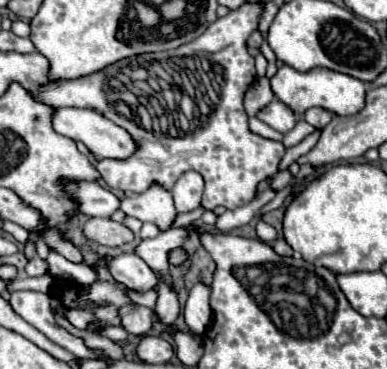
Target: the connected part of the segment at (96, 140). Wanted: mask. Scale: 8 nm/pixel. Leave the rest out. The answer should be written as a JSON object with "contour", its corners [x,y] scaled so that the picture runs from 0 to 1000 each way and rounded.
{"contour":[[[145,293],[134,309],[134,347],[160,363],[176,369],[186,379],[207,379],[227,396],[233,417],[243,434],[264,434],[264,428],[331,428],[346,407],[351,390],[336,374],[336,363],[326,363],[326,352],[315,352],[310,341],[300,341],[295,331],[284,331],[274,314],[243,304],[243,298],[217,298],[217,293]]]}

